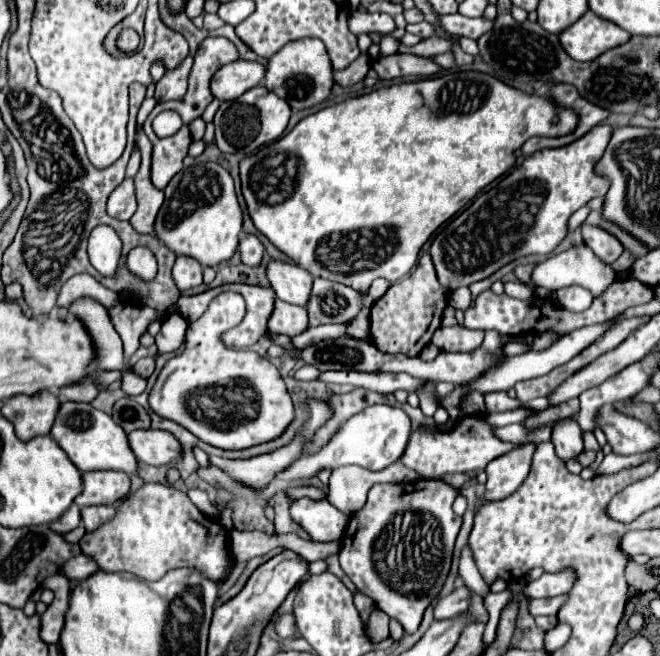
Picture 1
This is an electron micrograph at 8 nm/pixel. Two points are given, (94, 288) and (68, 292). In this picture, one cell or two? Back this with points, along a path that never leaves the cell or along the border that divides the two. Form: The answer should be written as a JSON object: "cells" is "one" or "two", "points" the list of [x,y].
{"cells":"one","points":[[81,285]]}

